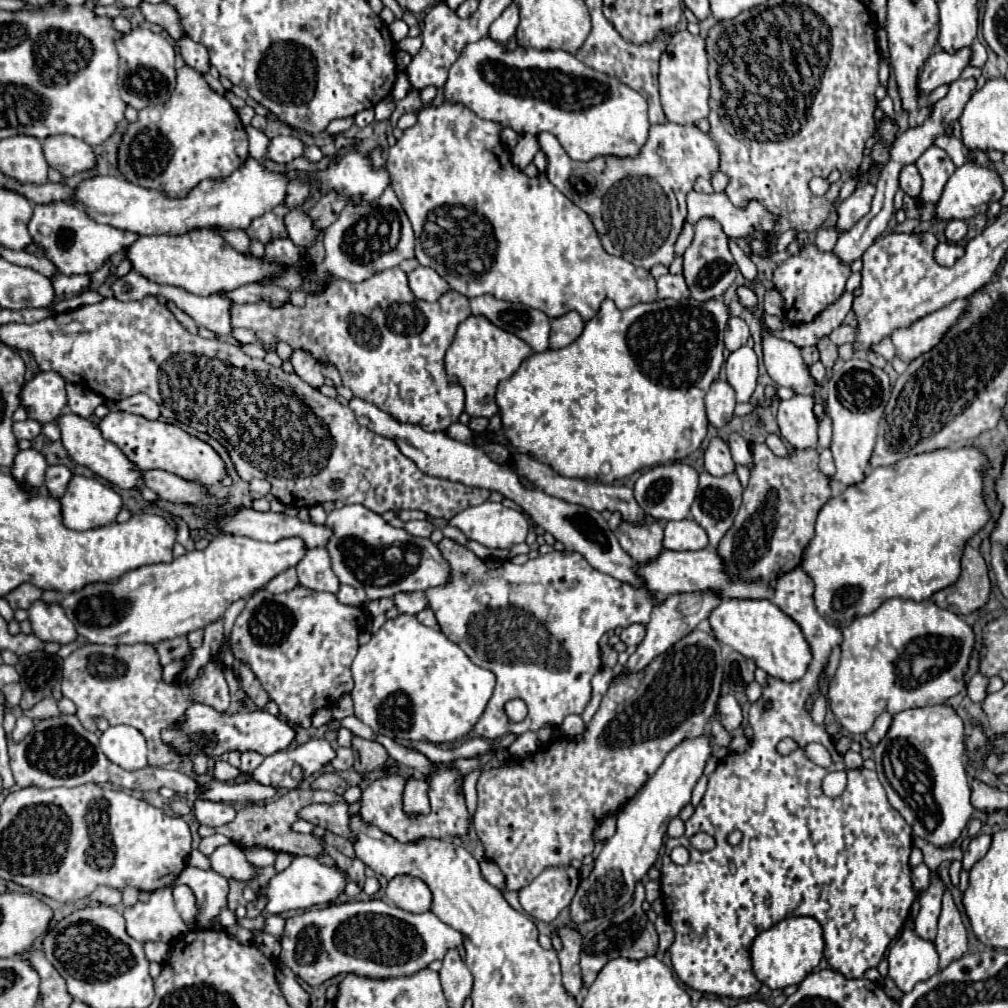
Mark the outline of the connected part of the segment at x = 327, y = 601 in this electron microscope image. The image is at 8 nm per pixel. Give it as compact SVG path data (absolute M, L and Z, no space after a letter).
M296 585L292 591L280 595L258 589L248 597L244 611L238 615L232 627L230 643L234 657L242 663L248 661L262 687L268 691L270 699L276 701L280 715L296 725L310 727L310 715L316 709L332 707L344 693L350 693L354 687L350 665L358 653L358 633L362 627L362 619L364 609L342 605L332 593L312 591L302 585Z

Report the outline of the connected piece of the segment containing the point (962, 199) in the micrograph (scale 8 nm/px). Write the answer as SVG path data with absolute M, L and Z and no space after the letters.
M966 163L954 171L954 175L948 179L938 203L936 203L936 219L938 221L952 221L952 219L970 219L978 213L986 213L988 205L1002 199L1004 189L998 171L992 171L988 167Z

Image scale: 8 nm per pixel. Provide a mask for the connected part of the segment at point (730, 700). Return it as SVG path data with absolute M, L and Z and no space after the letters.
M720 695L716 701L716 711L720 715L720 721L728 731L734 731L742 723L742 709L734 695Z

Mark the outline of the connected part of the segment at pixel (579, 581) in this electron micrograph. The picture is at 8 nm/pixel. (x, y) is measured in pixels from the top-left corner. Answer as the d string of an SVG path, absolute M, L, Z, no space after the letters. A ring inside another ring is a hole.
M442 539L438 549L450 567L448 581L438 587L426 589L428 607L434 611L440 631L456 643L474 665L484 667L496 675L494 693L474 725L474 731L486 739L500 739L506 733L522 735L526 731L538 731L546 723L560 725L566 715L580 715L590 699L590 679L602 667L600 663L600 637L616 629L618 625L648 623L652 611L652 593L644 587L618 581L598 569L594 569L580 553L552 551L536 559L528 559L524 565L510 561L482 561L468 547ZM508 699L522 699L528 707L528 717L522 723L510 723L504 713Z

